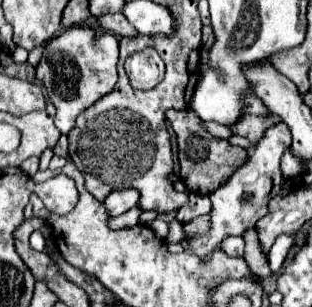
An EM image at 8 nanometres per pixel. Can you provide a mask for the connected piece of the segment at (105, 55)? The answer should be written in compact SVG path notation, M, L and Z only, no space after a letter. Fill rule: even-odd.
M78 25L48 41L44 57L36 67L36 77L44 83L50 101L56 107L56 127L60 129L60 133L66 135L84 109L88 109L92 103L114 89L118 79L116 65L118 39L112 33L104 33L98 37L92 27Z

